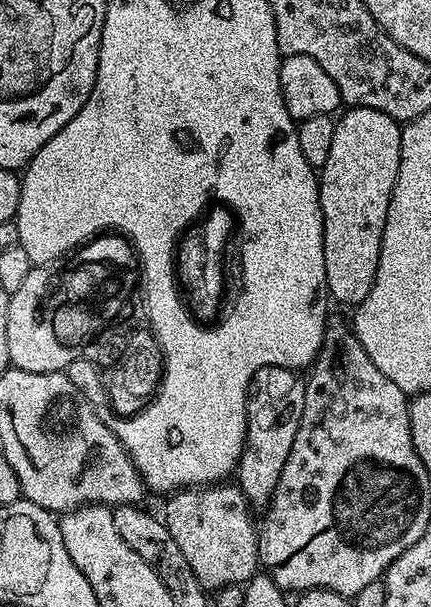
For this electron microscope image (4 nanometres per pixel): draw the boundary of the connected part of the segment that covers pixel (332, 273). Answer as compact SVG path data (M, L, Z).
M351 106L344 111L346 114L335 121L335 136L331 140L331 153L327 155L327 164L320 167L319 185L321 188L321 215L323 216L323 260L327 268L327 288L330 299L334 303L342 302L348 308L356 308L363 300L367 300L367 292L371 292L371 284L375 284L375 272L379 264L379 252L383 240L383 228L387 224L387 208L391 204L391 192L395 188L395 180L399 176L399 160L401 159L402 123L397 122L387 112L375 112L375 108Z

